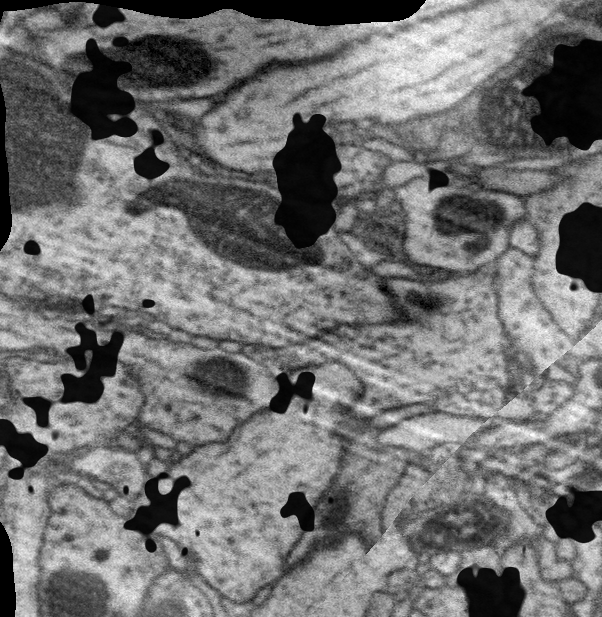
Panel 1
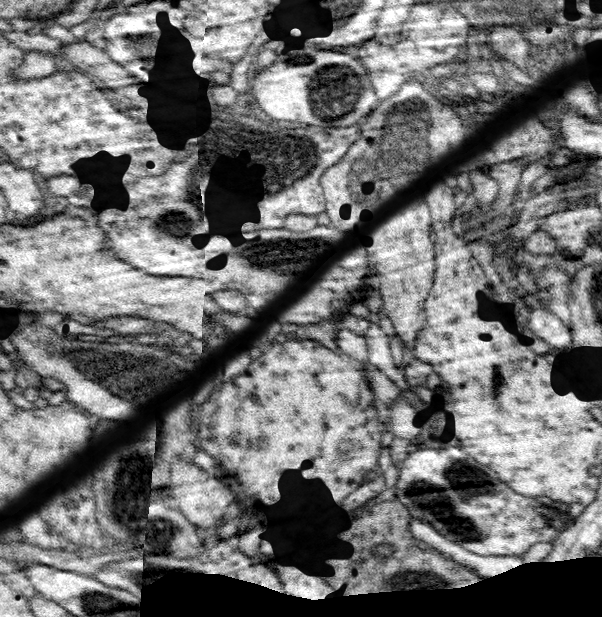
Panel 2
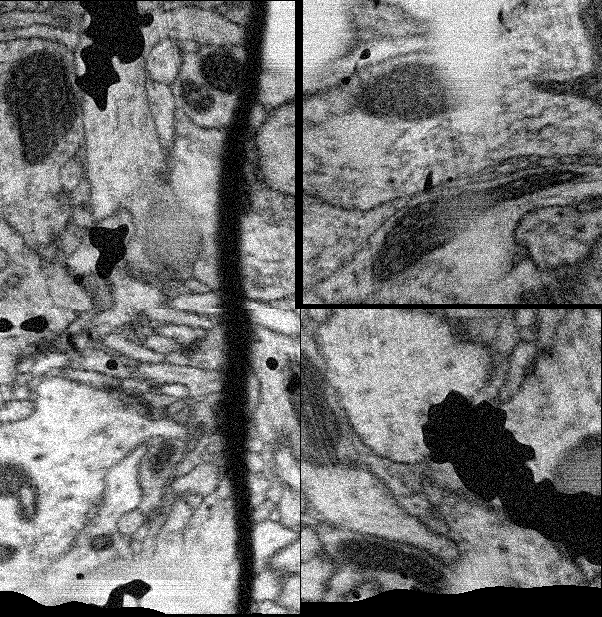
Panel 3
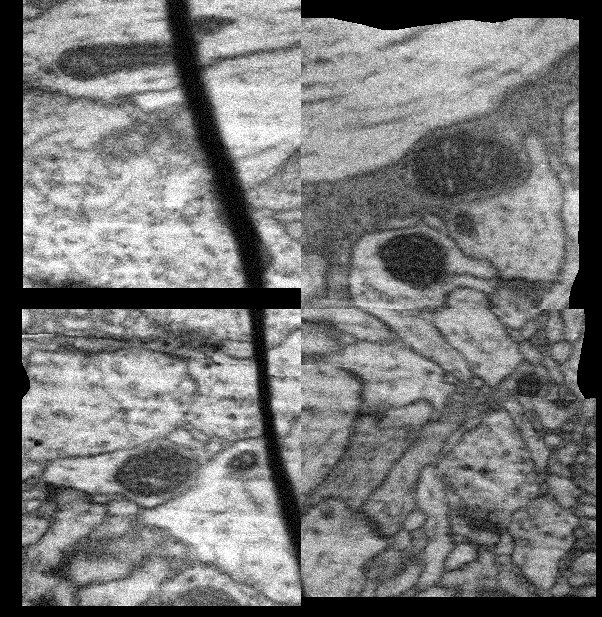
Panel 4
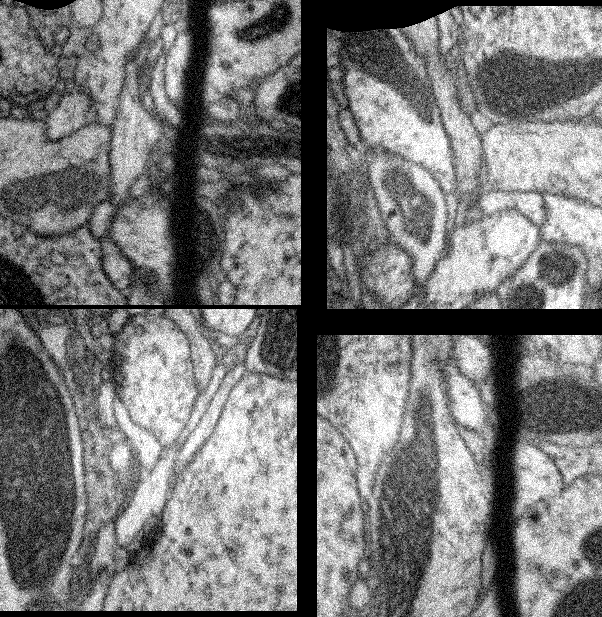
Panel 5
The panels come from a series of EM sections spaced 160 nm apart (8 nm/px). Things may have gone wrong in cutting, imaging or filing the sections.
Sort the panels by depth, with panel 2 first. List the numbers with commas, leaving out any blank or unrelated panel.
2, 5, 3, 1, 4

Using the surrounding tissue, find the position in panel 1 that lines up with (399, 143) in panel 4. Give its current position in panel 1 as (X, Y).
(483, 113)

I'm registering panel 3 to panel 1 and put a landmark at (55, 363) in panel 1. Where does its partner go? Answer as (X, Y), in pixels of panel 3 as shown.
(564, 212)

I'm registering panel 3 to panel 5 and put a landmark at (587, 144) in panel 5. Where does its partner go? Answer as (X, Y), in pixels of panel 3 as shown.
(121, 141)

